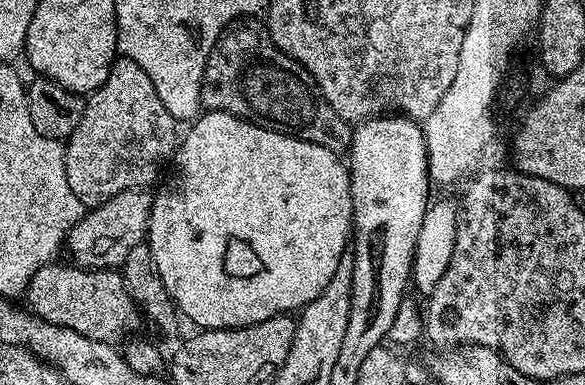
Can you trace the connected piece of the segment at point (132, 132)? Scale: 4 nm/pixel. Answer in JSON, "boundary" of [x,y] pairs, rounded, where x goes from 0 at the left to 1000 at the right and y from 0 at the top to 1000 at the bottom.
{"boundary":[[[214,151],[197,153],[185,203],[178,203],[174,221],[145,252],[145,265],[137,327],[130,327],[130,338],[109,374],[116,483],[123,483],[123,504],[130,504],[130,514],[137,514],[144,535],[162,535],[185,525],[207,496],[256,483],[268,462],[277,423],[282,416],[285,423],[301,392],[308,364],[308,322],[294,306],[294,296],[287,296],[280,265],[274,265],[274,244],[267,244],[267,223],[260,223],[253,192],[246,192],[246,182],[232,171],[232,161]]]}

